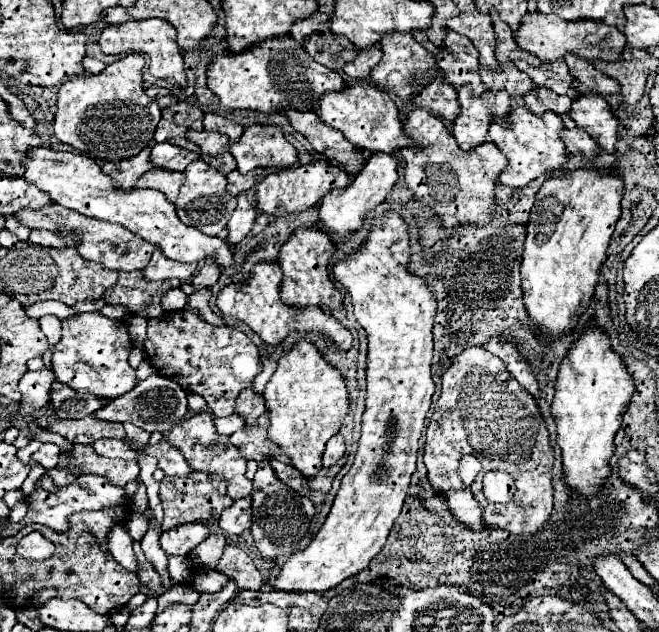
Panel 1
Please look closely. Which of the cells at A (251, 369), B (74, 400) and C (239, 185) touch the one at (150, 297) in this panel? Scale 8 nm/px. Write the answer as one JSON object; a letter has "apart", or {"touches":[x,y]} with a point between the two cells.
{"A":{"touches":[157,317]},"B":"apart","C":"apart"}

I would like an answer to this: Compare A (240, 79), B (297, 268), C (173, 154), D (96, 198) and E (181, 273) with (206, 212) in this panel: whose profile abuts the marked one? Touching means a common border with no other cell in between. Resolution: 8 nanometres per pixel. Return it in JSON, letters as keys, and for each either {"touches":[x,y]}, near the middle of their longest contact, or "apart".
{"A":"apart","B":"apart","C":{"touches":[191,162]},"D":{"touches":[191,225]},"E":"apart"}

